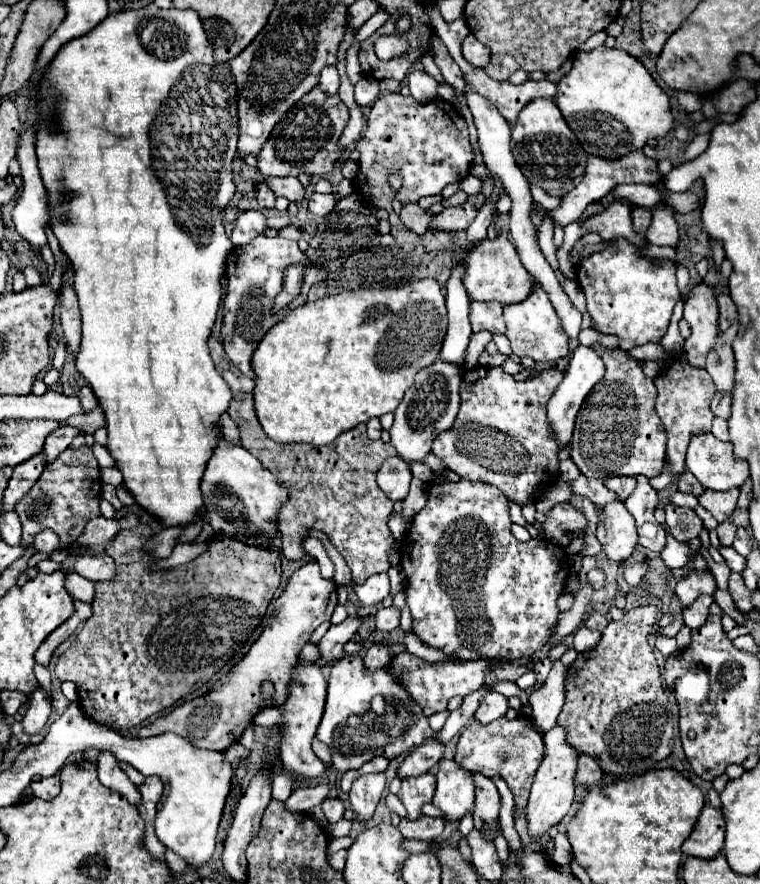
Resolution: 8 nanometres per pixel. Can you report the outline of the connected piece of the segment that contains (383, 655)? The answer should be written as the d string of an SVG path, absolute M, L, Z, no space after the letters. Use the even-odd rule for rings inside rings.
M381 641L381 643L373 643L365 655L363 655L363 665L367 671L377 671L377 669L383 669L391 659L391 653L389 653L389 645L387 641Z

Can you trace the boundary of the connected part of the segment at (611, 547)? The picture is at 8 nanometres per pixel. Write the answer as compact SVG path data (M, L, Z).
M621 501L605 505L607 519L597 527L597 539L607 553L607 559L615 563L625 563L631 559L637 547L637 529L633 515L625 509Z

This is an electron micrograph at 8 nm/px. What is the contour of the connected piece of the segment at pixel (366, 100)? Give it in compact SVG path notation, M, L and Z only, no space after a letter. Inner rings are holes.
M363 75L355 85L355 103L361 107L371 105L379 97L379 81Z

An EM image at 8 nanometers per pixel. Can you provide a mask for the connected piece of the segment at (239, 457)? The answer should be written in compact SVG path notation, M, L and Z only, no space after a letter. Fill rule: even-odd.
M215 427L219 433L215 435L217 445L211 453L211 459L207 461L203 479L201 479L201 493L205 499L205 517L209 519L211 527L215 529L215 533L227 533L227 535L235 535L235 533L245 533L245 535L253 535L253 533L261 533L267 539L271 539L277 533L275 521L277 521L277 513L279 507L287 501L287 491L277 483L277 479L271 475L269 469L265 469L241 443L233 443L229 441L223 433L221 427Z

